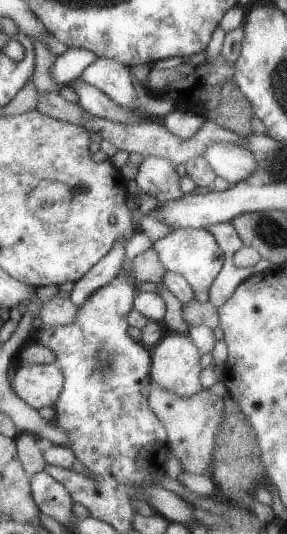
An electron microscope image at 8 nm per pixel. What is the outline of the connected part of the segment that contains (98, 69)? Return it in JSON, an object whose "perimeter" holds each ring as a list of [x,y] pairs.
{"perimeter":[[[100,56],[87,65],[82,73],[79,75],[81,80],[84,80],[87,84],[94,86],[96,89],[102,91],[104,95],[107,95],[113,102],[116,102],[119,106],[130,108],[135,114],[140,117],[146,118],[148,114],[144,113],[143,109],[136,109],[133,103],[135,100],[134,87],[132,86],[132,79],[130,74],[134,71],[127,65],[122,65],[117,61],[106,59]]]}

